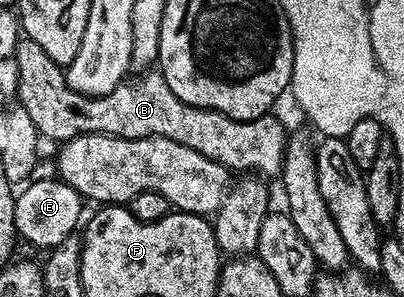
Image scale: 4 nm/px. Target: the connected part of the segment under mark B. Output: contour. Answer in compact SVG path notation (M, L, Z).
M29 38L19 39L16 46L16 66L18 67L18 91L16 93L17 103L32 118L39 137L57 142L65 142L74 139L75 136L87 136L89 132L98 132L101 136L123 136L129 140L144 138L145 136L163 136L172 138L172 142L180 142L200 154L204 158L212 158L220 162L225 168L237 170L242 174L257 174L262 178L277 177L282 171L282 159L286 153L288 135L286 128L274 117L274 114L267 114L255 120L233 120L219 112L213 112L207 108L193 108L190 104L180 102L172 90L168 90L168 82L164 82L161 71L146 70L141 73L139 80L127 79L112 94L103 96L85 96L72 86L68 86L63 65L52 62L40 46Z

